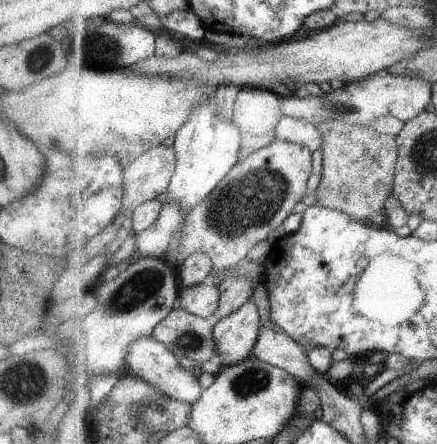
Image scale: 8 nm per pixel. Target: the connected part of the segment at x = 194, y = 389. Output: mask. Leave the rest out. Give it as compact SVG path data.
M153 335L141 337L131 344L127 353L126 364L135 375L159 387L171 399L190 402L193 405L203 394L204 388L200 379L195 378L192 370L181 368L174 351L166 344L159 342Z

